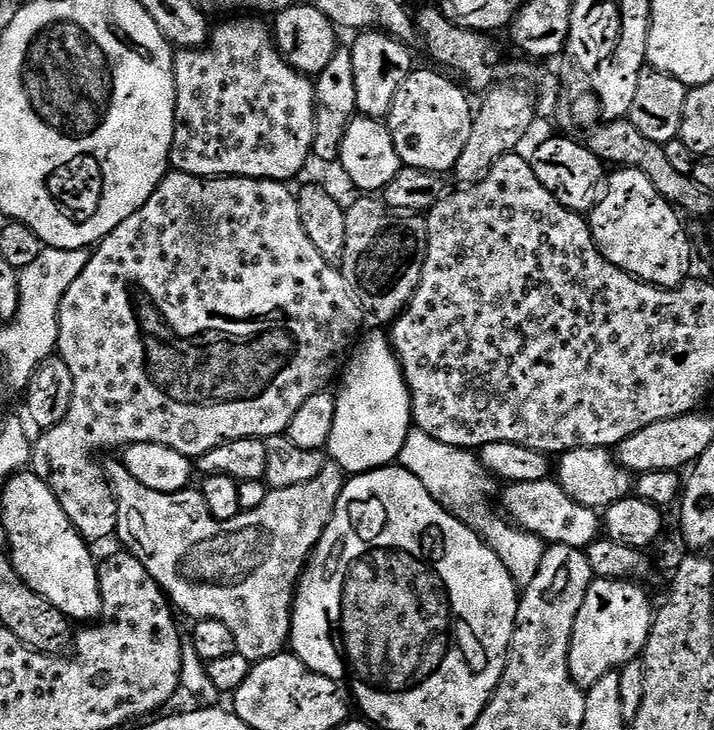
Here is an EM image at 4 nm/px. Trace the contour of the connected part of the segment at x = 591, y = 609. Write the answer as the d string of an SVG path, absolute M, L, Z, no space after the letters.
M593 579L592 585L586 590L586 602L582 602L582 610L578 610L578 618L574 622L572 641L570 642L570 674L574 682L582 689L589 689L610 672L617 671L637 659L643 653L648 635L652 629L654 604L648 601L646 593L640 589L639 583L631 580L601 580Z

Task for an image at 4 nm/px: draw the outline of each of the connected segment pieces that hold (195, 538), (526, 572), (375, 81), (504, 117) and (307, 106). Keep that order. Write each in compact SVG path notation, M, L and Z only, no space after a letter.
M105 459L102 464L104 476L108 479L108 485L111 486L112 493L115 494L116 501L118 502L116 536L118 540L124 543L121 545L131 552L133 556L136 556L138 562L142 562L142 566L146 566L146 570L156 579L158 586L168 596L168 599L172 601L173 605L181 613L184 611L186 615L192 616L191 619L193 621L217 620L218 622L222 622L230 630L230 634L234 634L236 651L242 654L242 658L255 662L265 660L271 656L281 655L289 647L292 635L292 605L296 599L296 586L304 574L309 556L311 556L312 551L316 548L317 542L322 538L322 534L334 514L340 492L346 483L346 474L342 470L342 466L331 462L325 463L322 474L318 474L318 478L313 478L311 482L302 482L302 486L286 486L286 490L273 488L268 492L266 502L262 502L262 506L258 506L249 512L242 510L238 515L229 520L215 520L208 512L208 509L202 506L202 497L195 487L189 486L183 488L180 492L150 490L150 486L142 486L142 482L138 482L138 478L134 478L134 474L130 474L130 470L126 470L123 459L107 460Z
M413 430L408 433L406 442L400 451L399 467L410 470L426 490L442 507L452 515L475 530L485 542L502 558L502 566L510 570L510 578L514 578L517 589L524 589L534 582L534 574L538 574L538 566L542 564L542 554L546 544L524 528L518 528L511 520L505 518L488 505L492 491L498 487L492 473L484 468L479 455L466 448L446 446L446 442L438 442L438 438L430 438L430 434Z
M364 30L353 44L350 44L352 61L354 62L354 90L358 90L356 111L371 120L384 120L390 106L394 106L394 94L398 94L398 86L406 82L406 78L414 70L412 52L407 43L396 40L387 32Z
M494 86L483 100L484 105L481 108L479 105L470 126L470 139L462 149L462 158L458 158L454 169L455 183L460 186L477 184L491 170L494 162L498 162L498 158L513 155L519 149L516 147L527 138L532 123L538 117L533 93L520 86Z
M263 19L228 20L211 29L207 44L203 48L181 48L172 57L174 82L176 83L176 129L172 139L170 164L177 172L191 176L215 178L217 176L245 176L255 180L278 180L292 182L292 179L307 166L312 156L316 137L316 86L304 73L292 68L284 61L284 56L276 47L276 38L271 27L263 24Z

